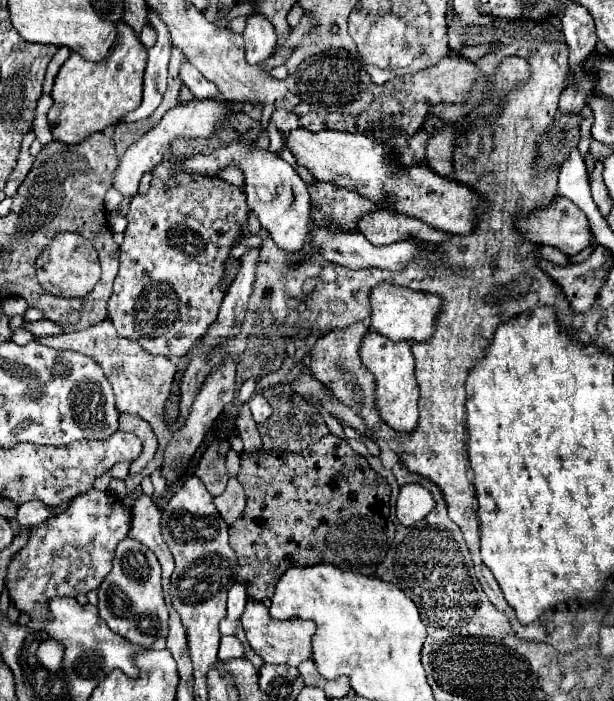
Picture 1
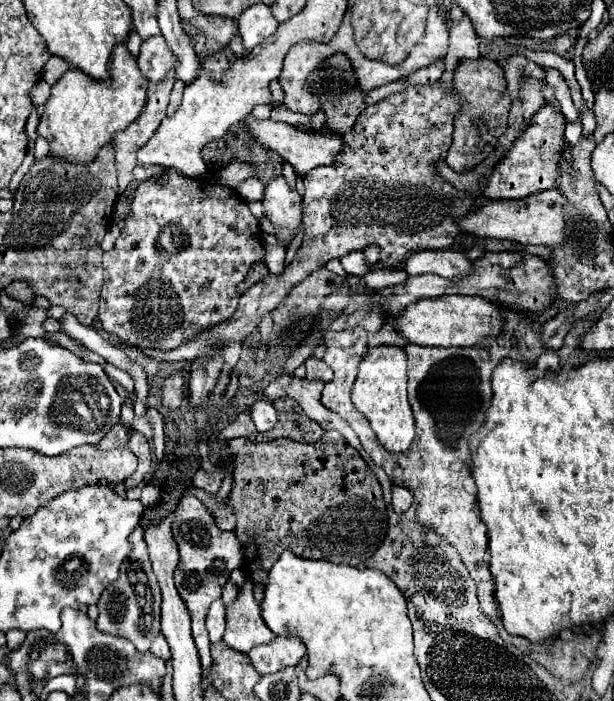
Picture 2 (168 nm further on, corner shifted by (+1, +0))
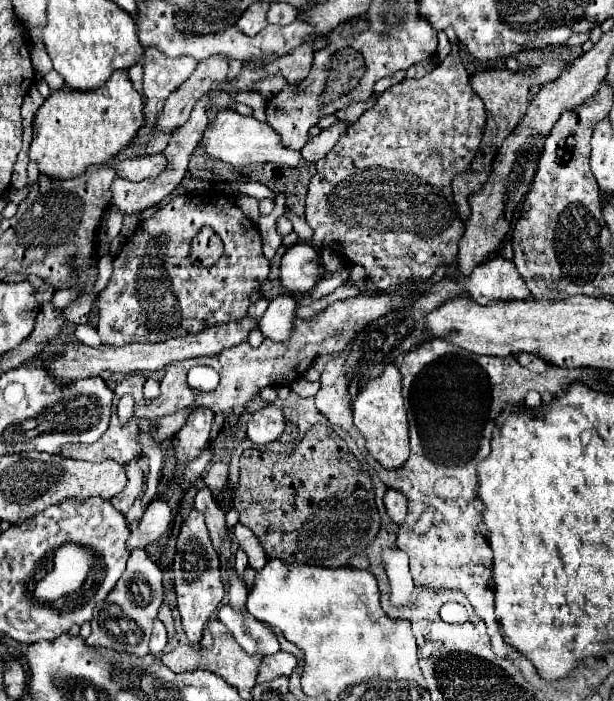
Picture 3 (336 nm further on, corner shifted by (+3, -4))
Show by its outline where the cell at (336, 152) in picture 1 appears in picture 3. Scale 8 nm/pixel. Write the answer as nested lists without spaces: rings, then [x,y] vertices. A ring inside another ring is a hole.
[[[235,110],[221,112],[221,116],[217,116],[217,120],[213,122],[213,128],[205,130],[201,144],[205,146],[209,156],[213,156],[217,160],[223,160],[223,162],[229,162],[233,166],[273,162],[273,164],[283,164],[283,166],[289,166],[289,168],[297,168],[297,166],[305,164],[301,152],[283,146],[281,136],[269,124],[259,122],[255,118],[243,118]]]

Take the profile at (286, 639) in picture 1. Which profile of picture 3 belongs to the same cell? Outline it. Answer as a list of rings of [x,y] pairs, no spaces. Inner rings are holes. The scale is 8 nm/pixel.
[[[279,650],[277,654],[271,654],[271,656],[265,656],[261,660],[261,668],[259,668],[259,676],[257,676],[257,682],[269,682],[277,676],[291,676],[293,668],[295,668],[297,660],[293,654],[285,652],[285,650]]]

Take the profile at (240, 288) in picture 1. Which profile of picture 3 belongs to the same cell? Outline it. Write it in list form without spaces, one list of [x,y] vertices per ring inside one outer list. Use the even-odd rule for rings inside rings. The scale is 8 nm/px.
[[[195,408],[185,426],[177,432],[179,444],[175,446],[179,462],[187,464],[191,458],[195,458],[201,448],[205,448],[211,440],[211,422],[213,422],[213,412],[209,408]]]

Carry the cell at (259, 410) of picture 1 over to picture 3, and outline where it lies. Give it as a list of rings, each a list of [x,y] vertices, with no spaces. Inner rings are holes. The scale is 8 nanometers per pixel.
[[[267,404],[265,408],[257,410],[247,424],[247,436],[253,444],[269,444],[273,440],[279,438],[279,434],[285,428],[285,418],[281,414],[281,410],[273,404]]]

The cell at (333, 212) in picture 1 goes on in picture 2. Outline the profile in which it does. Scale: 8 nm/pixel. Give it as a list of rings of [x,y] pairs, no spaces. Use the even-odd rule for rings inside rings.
[[[433,82],[429,86],[421,86],[421,84],[407,86],[403,92],[391,94],[383,98],[381,102],[367,106],[357,116],[355,126],[347,134],[341,136],[345,150],[337,156],[335,164],[319,166],[311,170],[309,174],[305,174],[305,198],[303,198],[305,238],[293,262],[285,268],[285,272],[281,276],[269,274],[263,282],[251,286],[239,298],[237,312],[227,322],[219,322],[203,330],[199,336],[195,336],[189,342],[183,342],[179,348],[171,352],[163,352],[163,350],[141,350],[141,352],[159,362],[181,362],[181,360],[191,362],[203,356],[203,348],[211,348],[211,342],[219,344],[219,348],[231,346],[235,342],[243,342],[259,326],[261,316],[275,310],[295,284],[299,284],[313,270],[325,266],[329,260],[341,258],[347,252],[365,250],[367,246],[375,244],[381,248],[379,264],[383,268],[395,270],[403,266],[403,260],[411,252],[451,248],[455,238],[461,232],[457,220],[467,216],[467,212],[473,206],[473,200],[469,194],[453,188],[437,172],[437,162],[445,160],[447,150],[453,142],[453,122],[459,112],[461,112],[461,98],[455,92],[445,92],[445,88],[439,82]]]

